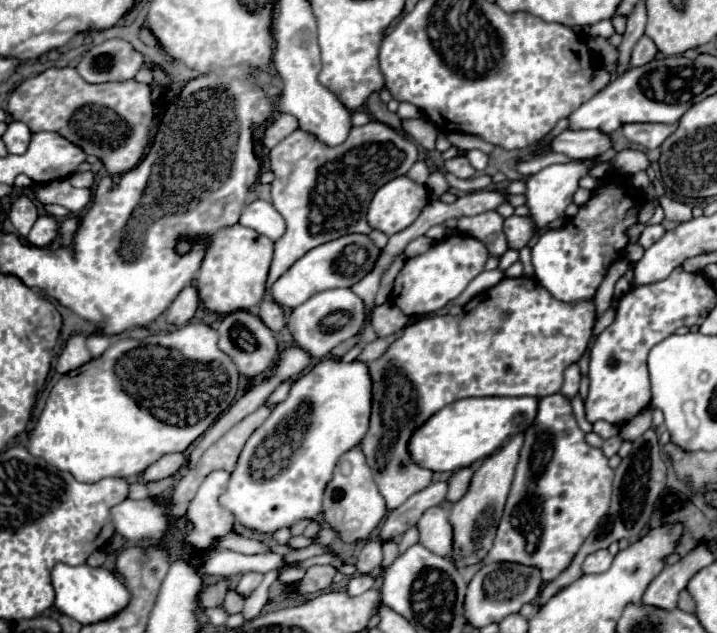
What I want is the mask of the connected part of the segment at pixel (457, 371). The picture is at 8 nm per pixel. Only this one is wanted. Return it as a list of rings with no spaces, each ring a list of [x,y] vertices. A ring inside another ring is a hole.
[[[503,278],[497,286],[477,294],[467,302],[459,316],[435,316],[421,320],[405,330],[389,350],[375,362],[369,362],[373,380],[373,414],[371,426],[361,442],[367,464],[373,470],[373,480],[389,510],[399,508],[409,496],[431,484],[431,470],[419,468],[407,454],[409,436],[431,414],[459,398],[469,396],[533,396],[541,398],[555,394],[563,384],[563,370],[581,358],[593,326],[597,322],[593,300],[567,304],[555,300],[535,278]]]

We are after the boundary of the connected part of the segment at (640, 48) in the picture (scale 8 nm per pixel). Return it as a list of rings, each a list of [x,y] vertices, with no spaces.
[[[641,36],[631,52],[631,66],[645,66],[647,62],[651,62],[655,58],[655,54],[657,54],[657,48],[651,42],[651,38]]]

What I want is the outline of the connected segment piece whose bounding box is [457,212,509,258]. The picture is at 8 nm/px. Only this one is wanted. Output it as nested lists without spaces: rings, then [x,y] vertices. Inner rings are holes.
[[[483,212],[477,216],[463,216],[459,218],[459,230],[465,234],[471,234],[479,242],[487,246],[489,256],[503,256],[507,252],[507,238],[503,234],[503,216],[497,212]]]

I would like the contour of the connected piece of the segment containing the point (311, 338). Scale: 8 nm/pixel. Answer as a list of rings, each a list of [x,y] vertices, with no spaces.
[[[331,288],[311,296],[305,304],[293,308],[287,318],[287,330],[295,338],[297,346],[303,348],[313,358],[325,358],[337,344],[355,336],[365,316],[365,302],[351,288]]]

